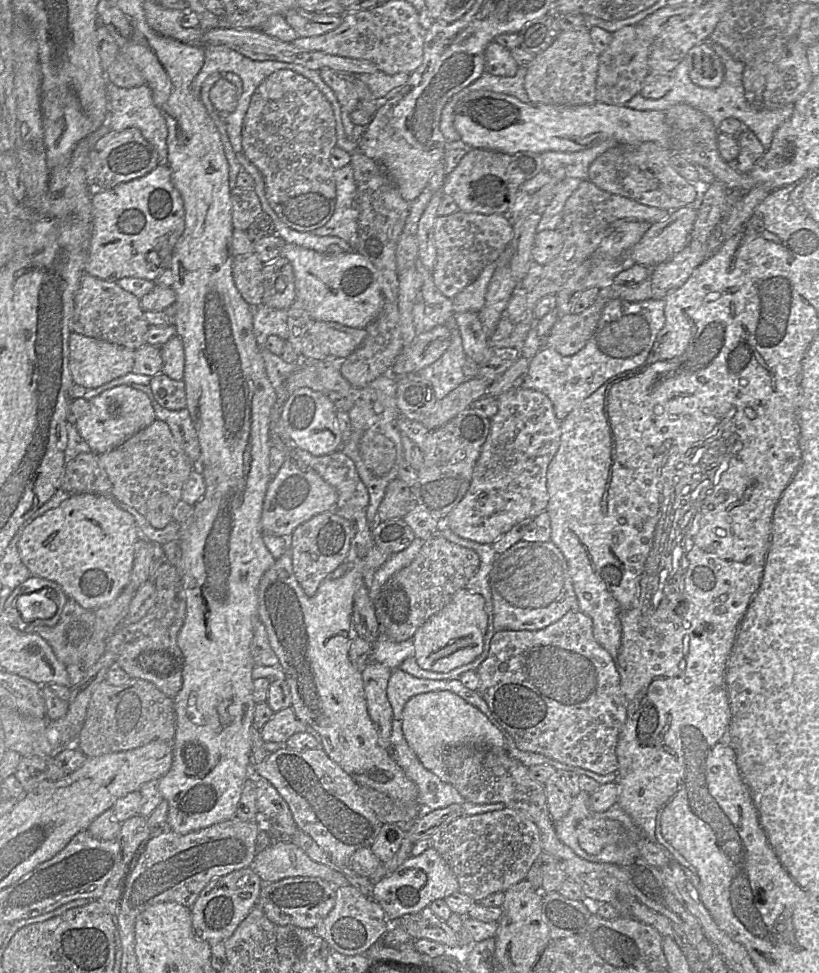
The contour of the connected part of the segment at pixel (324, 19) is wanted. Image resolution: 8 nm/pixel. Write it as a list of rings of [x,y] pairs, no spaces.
[[[299,7],[290,9],[283,16],[298,38],[323,35],[338,28],[342,22],[342,16],[309,13]]]

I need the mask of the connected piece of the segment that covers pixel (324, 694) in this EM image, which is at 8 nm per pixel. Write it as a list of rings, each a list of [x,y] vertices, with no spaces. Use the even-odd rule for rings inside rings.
[[[374,545],[371,549],[369,549],[364,557],[355,560],[354,563],[350,565],[350,569],[345,575],[337,579],[331,579],[328,577],[325,578],[319,585],[316,593],[313,596],[307,596],[294,575],[292,566],[292,553],[291,550],[287,548],[285,553],[275,560],[274,565],[263,574],[260,580],[258,590],[258,611],[259,619],[265,625],[271,648],[278,657],[279,664],[285,673],[285,680],[287,681],[290,688],[291,707],[297,718],[304,724],[310,726],[317,733],[320,744],[318,748],[322,748],[330,757],[330,759],[337,763],[347,774],[349,774],[359,786],[367,786],[373,788],[379,792],[386,794],[394,801],[415,803],[420,806],[418,802],[418,789],[416,784],[405,775],[404,771],[394,760],[393,756],[379,744],[377,731],[367,710],[367,704],[363,690],[362,670],[356,668],[348,657],[349,643],[353,638],[352,613],[354,594],[358,589],[358,585],[361,583],[365,583],[368,588],[370,587],[374,572],[385,563],[390,555],[392,555],[392,553],[387,553],[377,545]]]

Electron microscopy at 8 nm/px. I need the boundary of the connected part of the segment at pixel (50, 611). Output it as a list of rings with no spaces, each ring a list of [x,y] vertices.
[[[51,588],[24,594],[16,601],[16,608],[24,621],[50,619],[57,612],[58,596]]]

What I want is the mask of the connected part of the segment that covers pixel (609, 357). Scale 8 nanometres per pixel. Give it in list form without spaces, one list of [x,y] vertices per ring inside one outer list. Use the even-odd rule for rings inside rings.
[[[664,299],[608,301],[601,311],[593,335],[581,350],[571,356],[562,356],[551,347],[542,347],[530,359],[529,369],[521,387],[545,394],[553,404],[557,419],[562,421],[582,400],[609,379],[636,370],[646,362],[665,323],[664,306]]]

